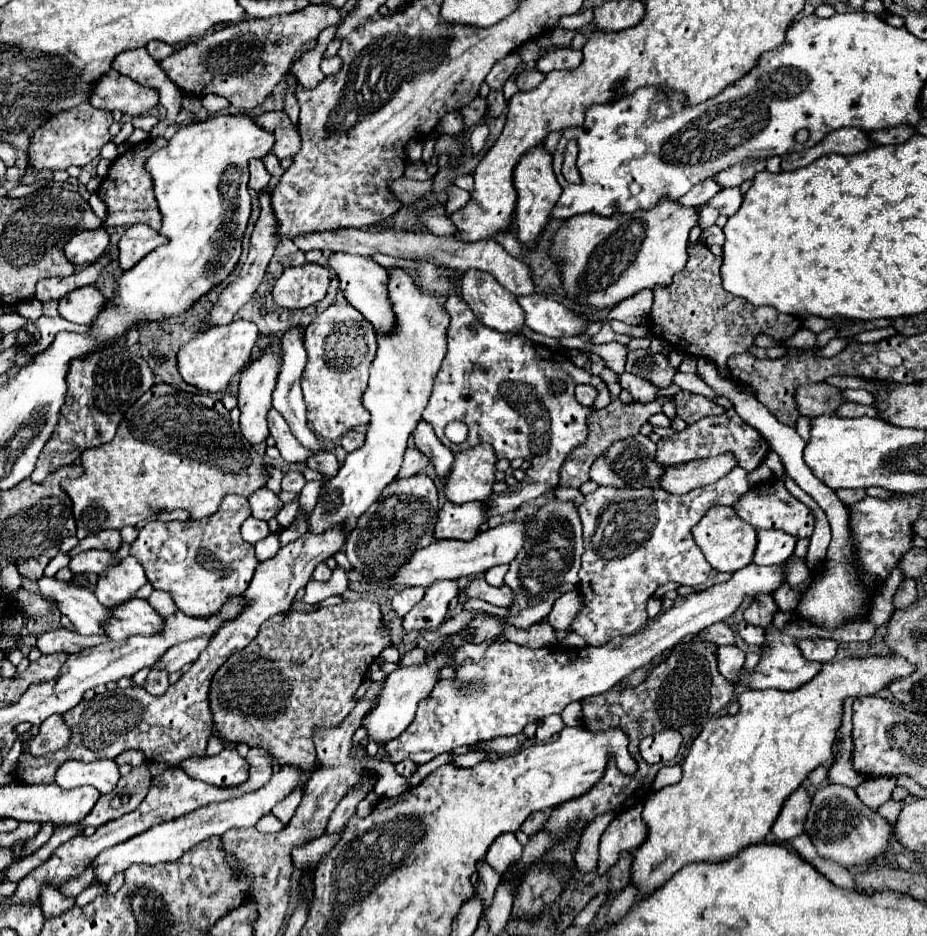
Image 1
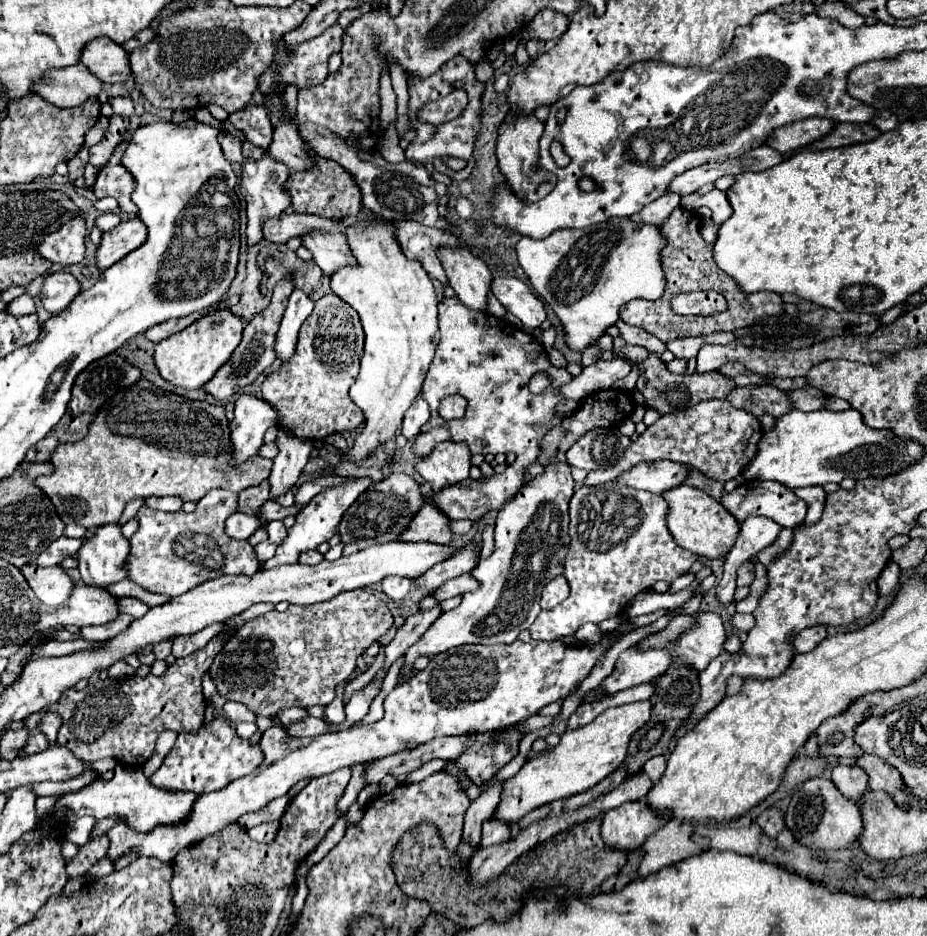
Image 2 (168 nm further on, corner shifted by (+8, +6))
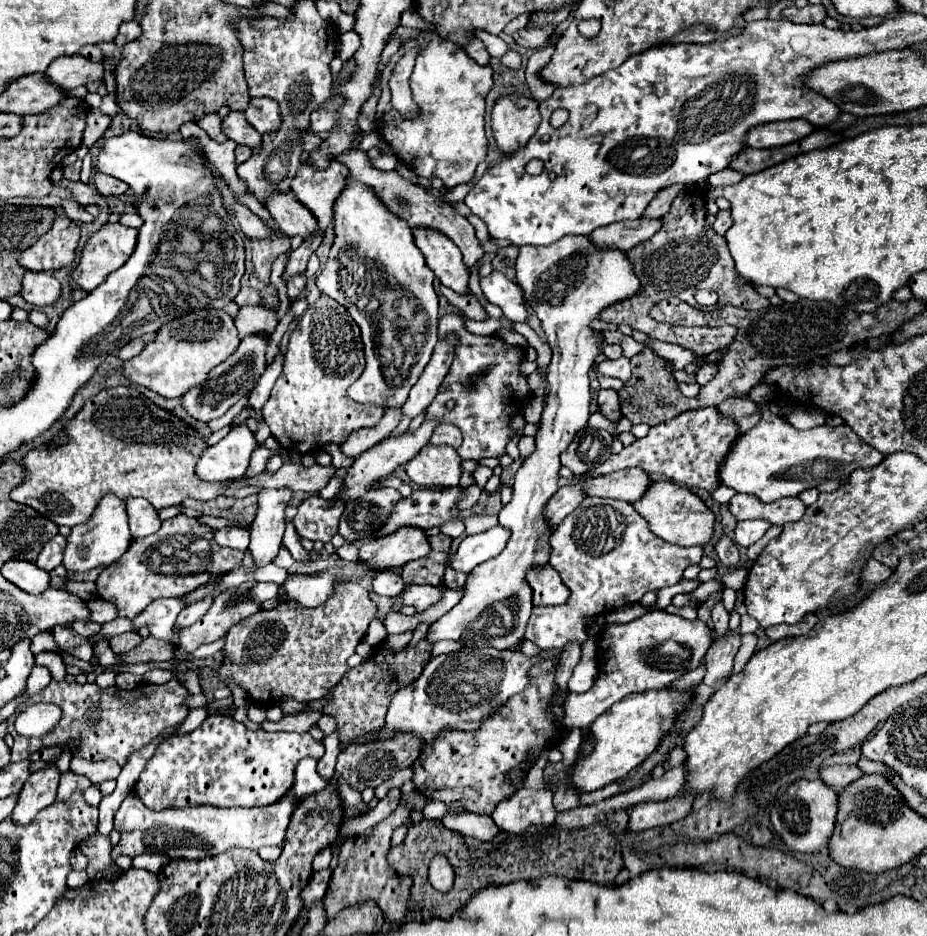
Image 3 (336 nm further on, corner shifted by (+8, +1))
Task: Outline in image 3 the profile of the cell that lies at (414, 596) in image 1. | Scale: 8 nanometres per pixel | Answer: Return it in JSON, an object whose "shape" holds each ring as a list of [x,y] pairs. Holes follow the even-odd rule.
{"shape":[[[380,572],[372,580],[372,590],[382,596],[400,596],[404,592],[406,584],[398,572]]]}

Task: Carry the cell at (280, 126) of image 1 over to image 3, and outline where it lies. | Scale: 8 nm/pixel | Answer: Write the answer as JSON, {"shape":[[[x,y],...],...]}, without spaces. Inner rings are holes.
{"shape":[[[230,112],[222,120],[222,132],[236,144],[244,144],[250,148],[256,148],[262,142],[262,136],[244,120],[242,112]]]}

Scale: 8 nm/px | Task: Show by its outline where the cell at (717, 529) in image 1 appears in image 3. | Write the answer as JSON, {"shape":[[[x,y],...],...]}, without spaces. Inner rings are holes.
{"shape":[[[652,480],[644,496],[632,502],[636,512],[644,516],[648,528],[658,538],[678,544],[678,546],[704,546],[714,534],[714,514],[706,508],[706,504],[692,494],[688,488],[682,488],[670,480]]]}

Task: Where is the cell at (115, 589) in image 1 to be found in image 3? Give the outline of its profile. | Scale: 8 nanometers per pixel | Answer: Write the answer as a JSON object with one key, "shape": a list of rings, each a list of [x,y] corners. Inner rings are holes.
{"shape":[[[112,494],[104,496],[104,500],[100,500],[100,504],[96,506],[96,512],[92,514],[92,520],[74,526],[66,540],[68,540],[68,544],[66,544],[64,560],[62,560],[62,566],[66,570],[88,572],[100,564],[108,566],[108,564],[116,562],[128,550],[128,546],[132,542],[124,500],[118,496],[112,496]]]}

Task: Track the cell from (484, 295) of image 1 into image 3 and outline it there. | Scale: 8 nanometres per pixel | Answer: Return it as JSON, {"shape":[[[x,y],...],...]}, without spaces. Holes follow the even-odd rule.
{"shape":[[[412,228],[414,242],[422,252],[426,266],[436,274],[436,278],[458,294],[468,292],[468,268],[462,262],[462,252],[458,246],[432,228]]]}

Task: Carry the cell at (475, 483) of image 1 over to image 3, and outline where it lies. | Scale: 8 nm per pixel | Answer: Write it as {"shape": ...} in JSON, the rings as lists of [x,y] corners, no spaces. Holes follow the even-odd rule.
{"shape":[[[428,444],[412,460],[404,464],[406,474],[412,482],[426,488],[450,488],[458,486],[460,480],[460,456],[450,446]]]}

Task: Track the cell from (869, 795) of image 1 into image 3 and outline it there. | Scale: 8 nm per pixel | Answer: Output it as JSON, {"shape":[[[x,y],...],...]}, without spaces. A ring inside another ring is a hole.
{"shape":[[[834,764],[820,768],[820,778],[836,792],[844,790],[850,782],[858,780],[862,776],[862,770],[858,766],[848,766],[848,764]]]}

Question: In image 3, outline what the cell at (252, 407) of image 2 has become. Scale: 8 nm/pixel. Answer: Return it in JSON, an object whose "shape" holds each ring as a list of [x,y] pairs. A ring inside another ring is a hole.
{"shape":[[[234,426],[226,438],[202,452],[196,474],[206,482],[238,480],[246,472],[254,448],[254,434],[246,426]]]}

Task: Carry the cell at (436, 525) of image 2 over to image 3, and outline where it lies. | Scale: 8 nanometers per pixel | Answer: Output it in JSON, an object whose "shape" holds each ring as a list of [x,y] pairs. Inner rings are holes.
{"shape":[[[400,528],[392,536],[384,536],[384,538],[372,540],[372,542],[364,542],[360,546],[358,560],[364,560],[364,564],[368,564],[368,568],[372,568],[372,570],[398,570],[400,566],[404,566],[410,560],[424,558],[428,552],[430,552],[430,544],[428,544],[424,530],[420,530],[420,528]]]}

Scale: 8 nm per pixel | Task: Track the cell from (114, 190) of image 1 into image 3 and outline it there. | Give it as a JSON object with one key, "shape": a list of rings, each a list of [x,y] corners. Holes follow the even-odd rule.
{"shape":[[[96,174],[94,184],[96,184],[96,190],[104,196],[120,196],[120,194],[128,192],[128,184],[124,184],[122,180],[116,180],[112,176],[106,176],[106,174]]]}

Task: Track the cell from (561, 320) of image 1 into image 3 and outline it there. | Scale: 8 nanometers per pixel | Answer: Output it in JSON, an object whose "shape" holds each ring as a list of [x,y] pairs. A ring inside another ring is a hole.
{"shape":[[[492,272],[480,278],[480,286],[488,302],[502,308],[504,316],[512,322],[526,322],[526,306],[522,298],[522,290],[518,284],[508,280],[502,272]]]}

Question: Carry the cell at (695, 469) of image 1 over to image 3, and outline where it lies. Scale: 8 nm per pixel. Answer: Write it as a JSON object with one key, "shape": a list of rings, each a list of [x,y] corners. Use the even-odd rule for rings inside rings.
{"shape":[[[626,468],[626,470],[616,470],[612,474],[586,478],[582,482],[582,492],[586,496],[634,502],[634,500],[640,500],[648,484],[650,484],[650,478],[644,470]]]}

